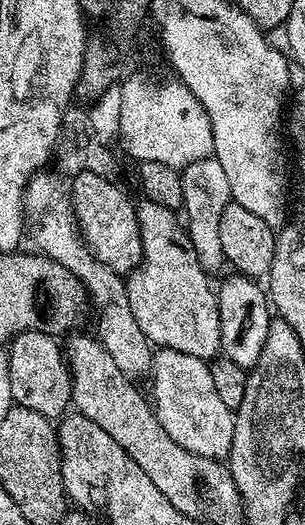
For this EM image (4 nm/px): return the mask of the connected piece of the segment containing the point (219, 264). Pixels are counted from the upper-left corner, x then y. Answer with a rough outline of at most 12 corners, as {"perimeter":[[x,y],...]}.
{"perimeter":[[214,155],[181,170],[187,236],[208,274],[225,268],[221,213],[233,203]]}

